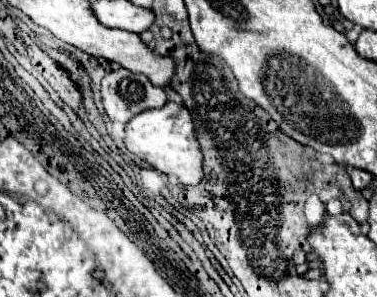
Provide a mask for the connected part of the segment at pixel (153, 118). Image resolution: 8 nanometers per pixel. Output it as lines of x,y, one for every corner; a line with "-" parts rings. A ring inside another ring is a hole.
167,101
161,109
149,109
139,115
135,115
127,127
127,137
125,137
125,147
159,169
165,175
175,175
183,185
197,185
203,181
203,153
199,149
199,141
195,137
195,125
191,119
191,113
187,111
185,105
-
167,139
167,145
163,145

